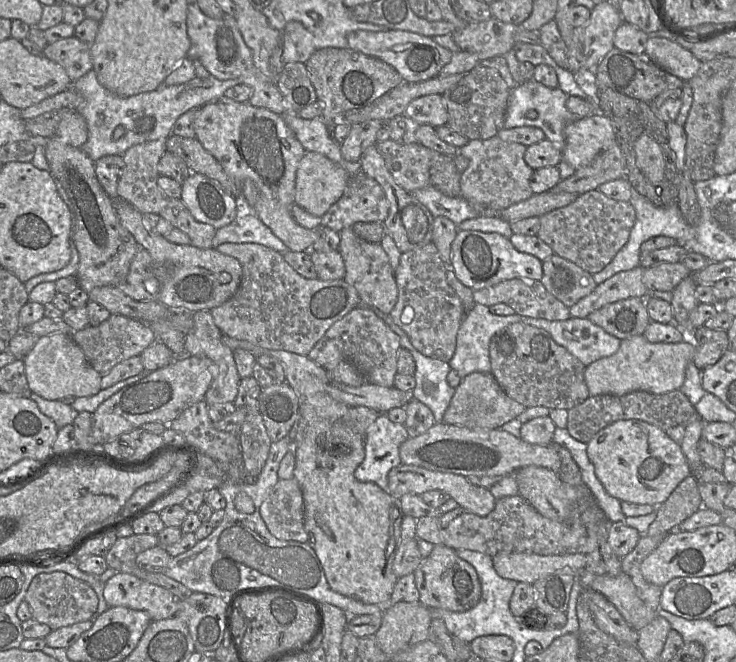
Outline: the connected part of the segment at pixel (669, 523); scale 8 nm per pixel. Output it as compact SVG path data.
M690 475L682 480L668 499L655 507L656 518L650 525L648 536L667 535L680 523L703 506L697 479Z

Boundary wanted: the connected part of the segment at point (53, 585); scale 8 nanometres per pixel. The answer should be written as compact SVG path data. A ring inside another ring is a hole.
M64 572L38 574L31 581L24 601L30 607L32 618L46 624L51 630L91 620L97 611L98 597L84 581Z

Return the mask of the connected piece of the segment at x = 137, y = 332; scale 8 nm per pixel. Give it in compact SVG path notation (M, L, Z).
M111 314L97 326L87 326L74 332L71 338L82 349L87 362L102 376L123 360L140 356L147 347L157 341L156 335L147 324L117 314Z

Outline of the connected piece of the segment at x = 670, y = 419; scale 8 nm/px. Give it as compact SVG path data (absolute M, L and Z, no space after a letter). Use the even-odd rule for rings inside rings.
M680 390L663 394L653 394L645 391L634 391L622 396L597 395L588 398L568 410L566 429L569 434L584 443L588 443L601 429L618 420L636 419L650 422L665 431L676 426L686 426L699 418L695 406Z

